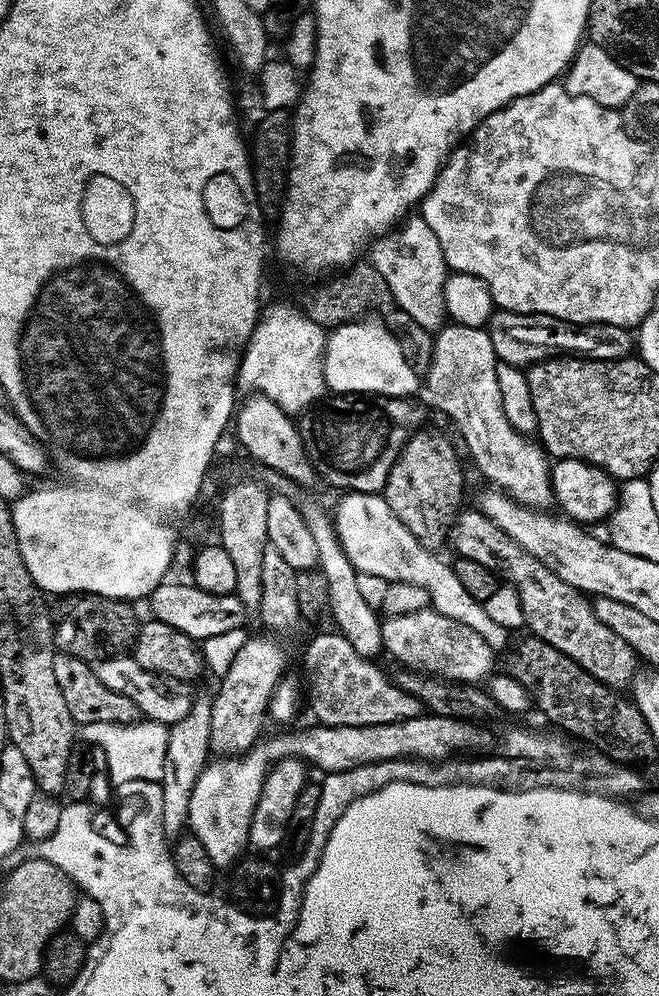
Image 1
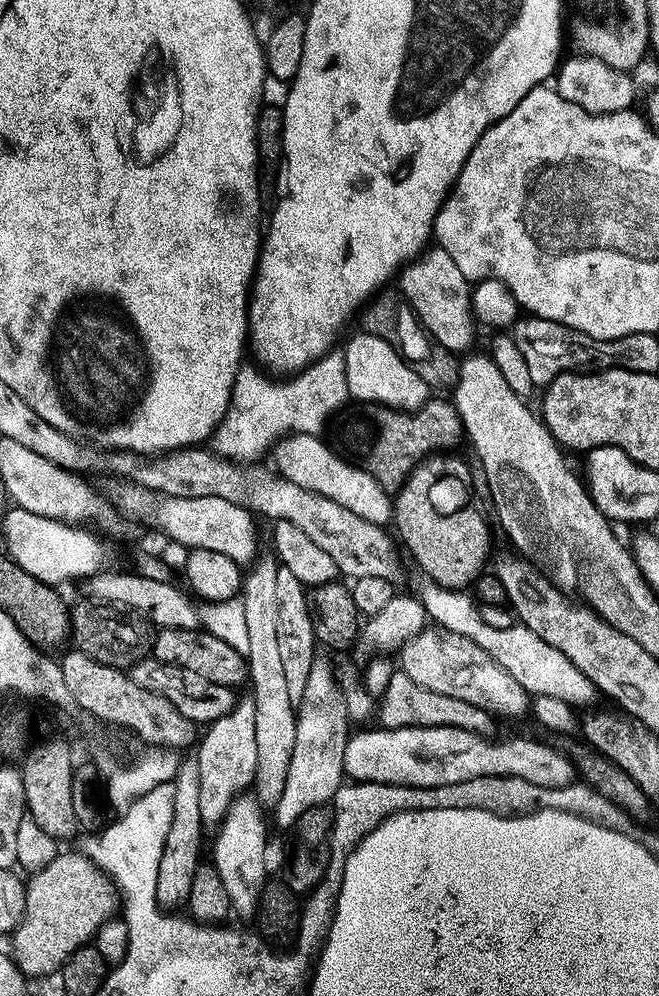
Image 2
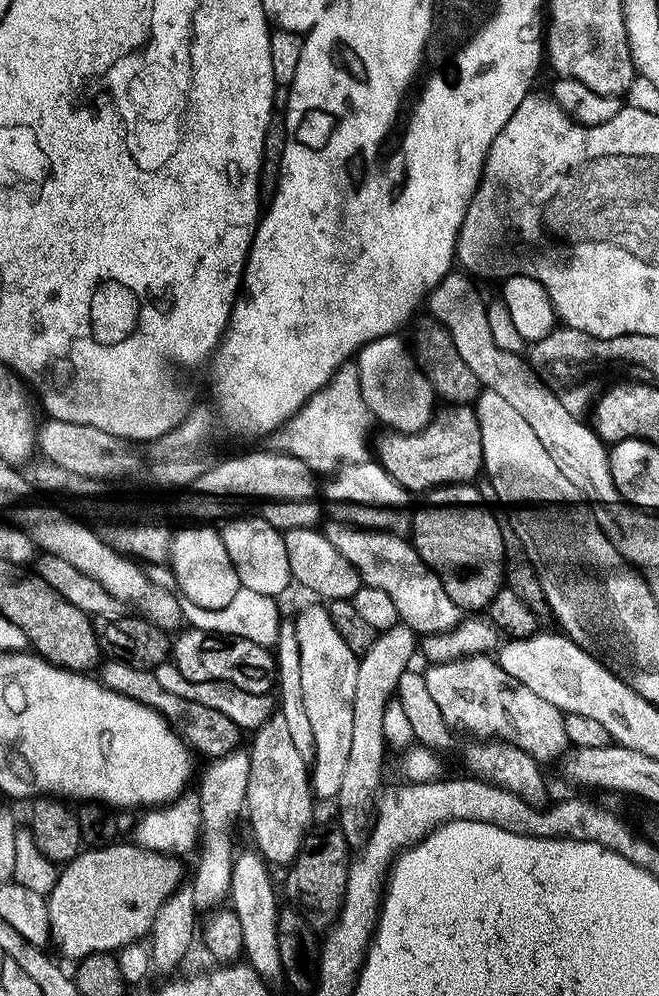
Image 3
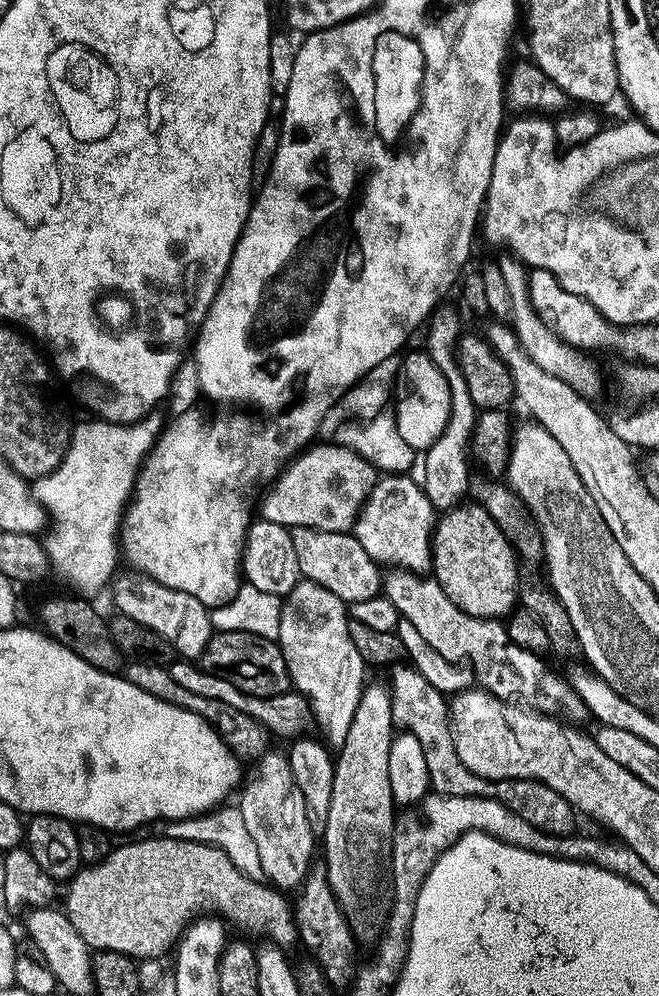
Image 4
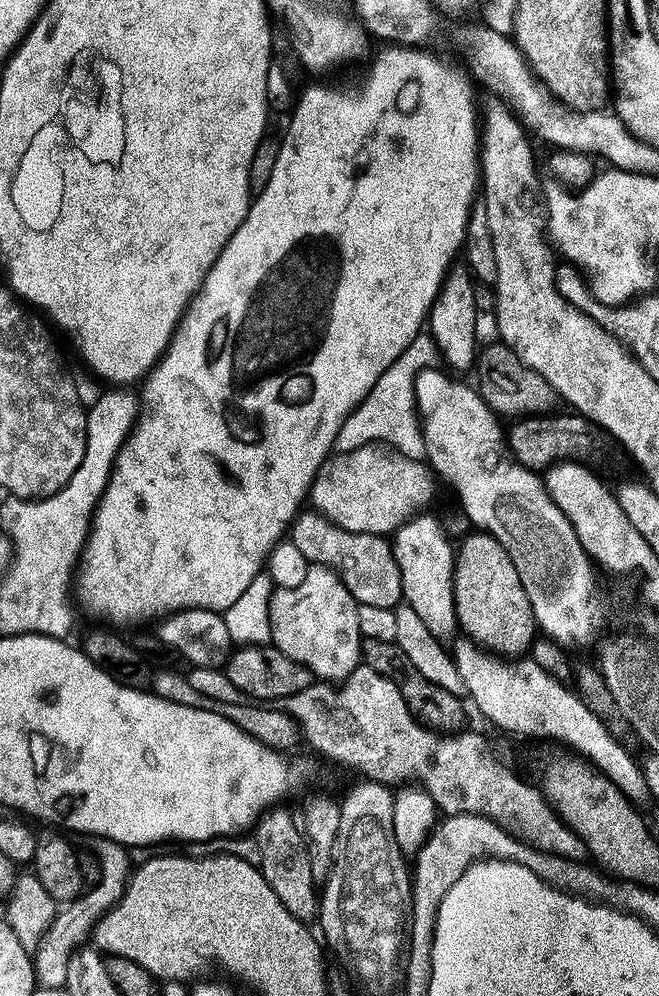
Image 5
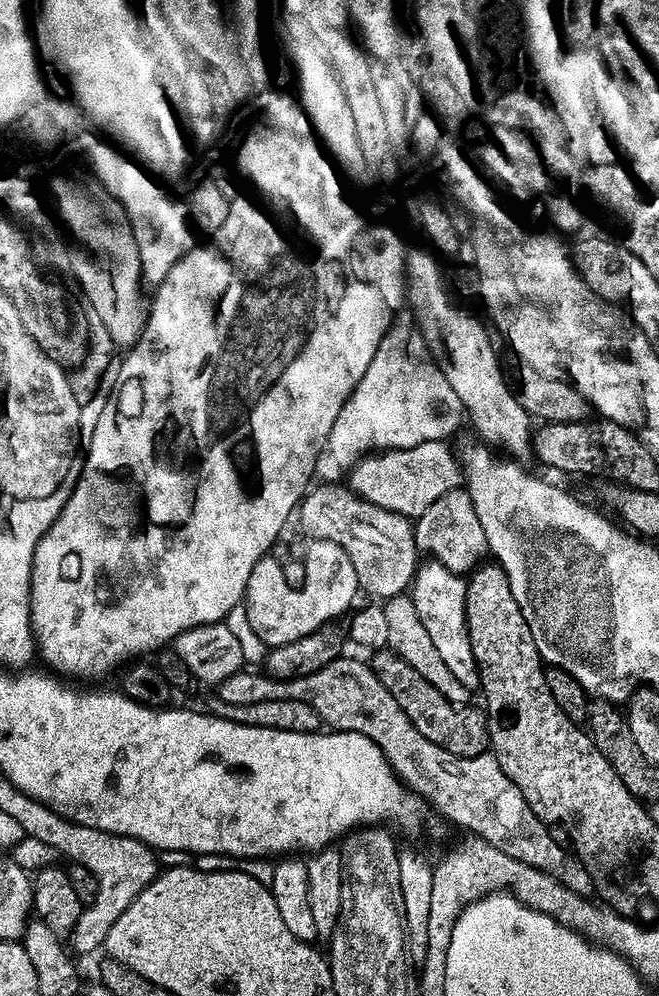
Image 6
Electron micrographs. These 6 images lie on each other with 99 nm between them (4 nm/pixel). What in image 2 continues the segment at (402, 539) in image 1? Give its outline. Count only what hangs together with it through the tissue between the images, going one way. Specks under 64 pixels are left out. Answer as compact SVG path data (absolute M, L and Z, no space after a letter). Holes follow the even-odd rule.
M433 582L425 585L424 593L419 593L418 599L424 604L427 619L445 632L462 634L470 638L470 642L482 646L482 650L486 650L486 654L490 654L490 658L494 658L494 662L498 662L498 666L502 666L502 670L506 670L506 674L510 674L510 678L514 678L514 682L518 682L525 692L532 696L562 698L562 702L573 706L597 699L598 693L590 678L586 678L586 674L582 674L582 670L578 670L578 666L574 666L574 662L570 662L562 650L554 650L550 642L542 642L534 630L519 622L513 623L508 629L490 626L482 618L481 605L471 596L472 601L467 591L441 588Z

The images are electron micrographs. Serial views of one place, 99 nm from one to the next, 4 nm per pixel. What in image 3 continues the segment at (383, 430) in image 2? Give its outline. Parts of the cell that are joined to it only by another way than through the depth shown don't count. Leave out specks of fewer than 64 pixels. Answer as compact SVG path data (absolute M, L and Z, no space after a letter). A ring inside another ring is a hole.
M466 404L441 407L420 432L385 432L385 436L374 444L378 463L409 494L424 494L437 486L457 482L472 482L476 475L484 472L482 430L475 407Z

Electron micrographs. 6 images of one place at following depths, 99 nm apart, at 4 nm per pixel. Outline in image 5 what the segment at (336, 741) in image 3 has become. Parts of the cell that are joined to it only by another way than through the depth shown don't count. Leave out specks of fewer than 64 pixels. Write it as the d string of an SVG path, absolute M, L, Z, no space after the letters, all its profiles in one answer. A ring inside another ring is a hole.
M311 563L303 581L295 588L275 587L268 602L268 618L271 645L274 645L305 668L311 675L321 680L343 681L361 663L361 634L358 626L357 610L359 601L351 592L351 587L335 573L331 565Z

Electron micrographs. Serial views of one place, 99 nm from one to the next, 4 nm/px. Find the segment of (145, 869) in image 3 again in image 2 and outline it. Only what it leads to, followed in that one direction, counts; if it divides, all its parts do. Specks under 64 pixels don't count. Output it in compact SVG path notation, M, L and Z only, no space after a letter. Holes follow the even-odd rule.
M61 851L44 869L31 873L27 881L25 914L11 933L10 955L28 978L61 971L64 963L79 948L91 945L99 928L117 915L116 885L93 860L76 852Z

